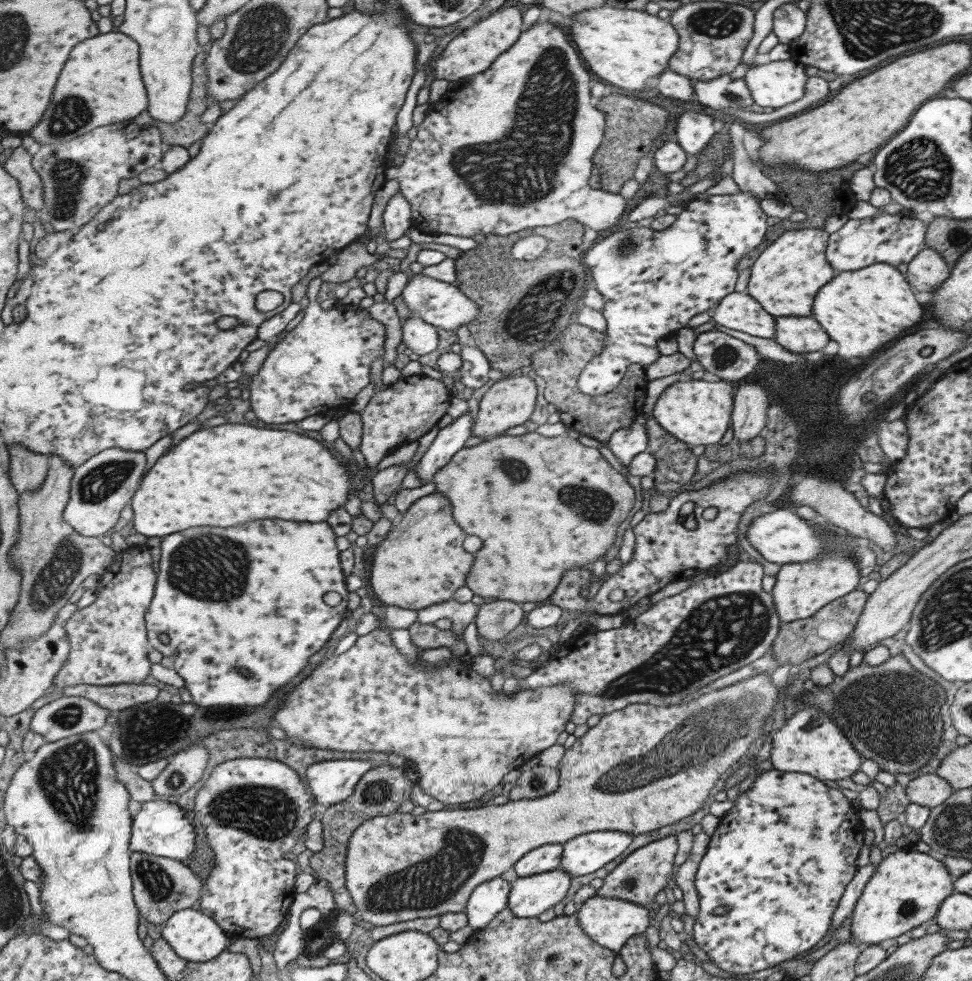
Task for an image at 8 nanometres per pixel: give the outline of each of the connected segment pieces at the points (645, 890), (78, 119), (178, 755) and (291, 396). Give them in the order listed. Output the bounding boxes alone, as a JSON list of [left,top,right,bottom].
[[594,835,677,903],[27,30,146,145],[150,744,207,796],[249,276,385,424]]

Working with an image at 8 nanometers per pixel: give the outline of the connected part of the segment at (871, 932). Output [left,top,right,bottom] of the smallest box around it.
[849,847,954,947]

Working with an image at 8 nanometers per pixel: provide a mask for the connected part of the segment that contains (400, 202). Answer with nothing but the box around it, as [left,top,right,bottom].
[381,190,411,244]

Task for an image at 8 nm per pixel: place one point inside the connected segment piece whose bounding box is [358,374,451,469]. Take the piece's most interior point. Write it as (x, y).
(402, 412)

